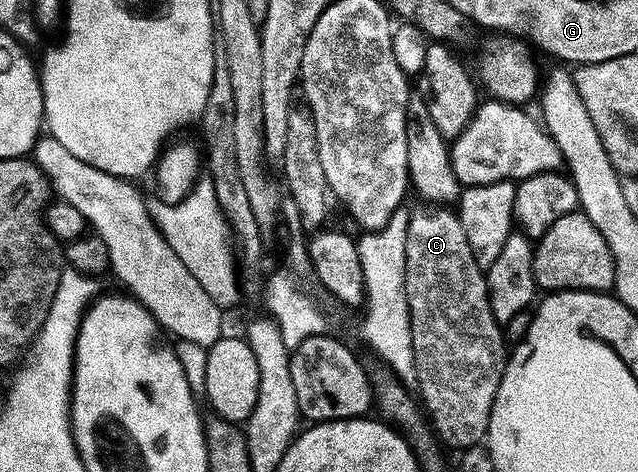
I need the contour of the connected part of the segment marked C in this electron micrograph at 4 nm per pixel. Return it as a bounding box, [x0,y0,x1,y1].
[402,208,505,448]

